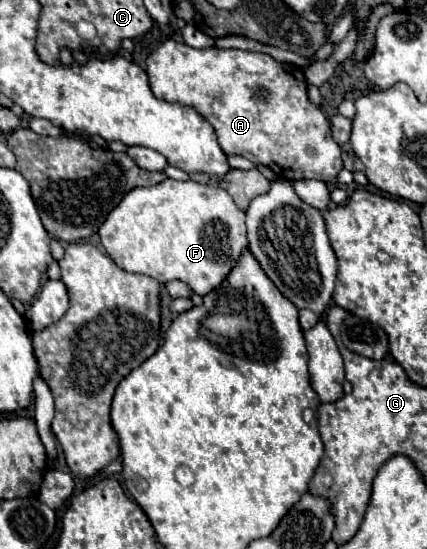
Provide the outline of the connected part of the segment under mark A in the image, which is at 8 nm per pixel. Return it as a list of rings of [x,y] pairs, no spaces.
[[[166,40],[146,60],[146,72],[150,78],[150,90],[156,98],[166,102],[178,102],[198,110],[206,118],[218,136],[218,144],[226,154],[240,154],[254,164],[266,164],[280,178],[302,180],[316,178],[334,184],[336,174],[342,170],[342,150],[332,140],[330,124],[326,116],[306,96],[304,70],[294,64],[276,62],[268,54],[248,50],[196,50],[184,42]]]

